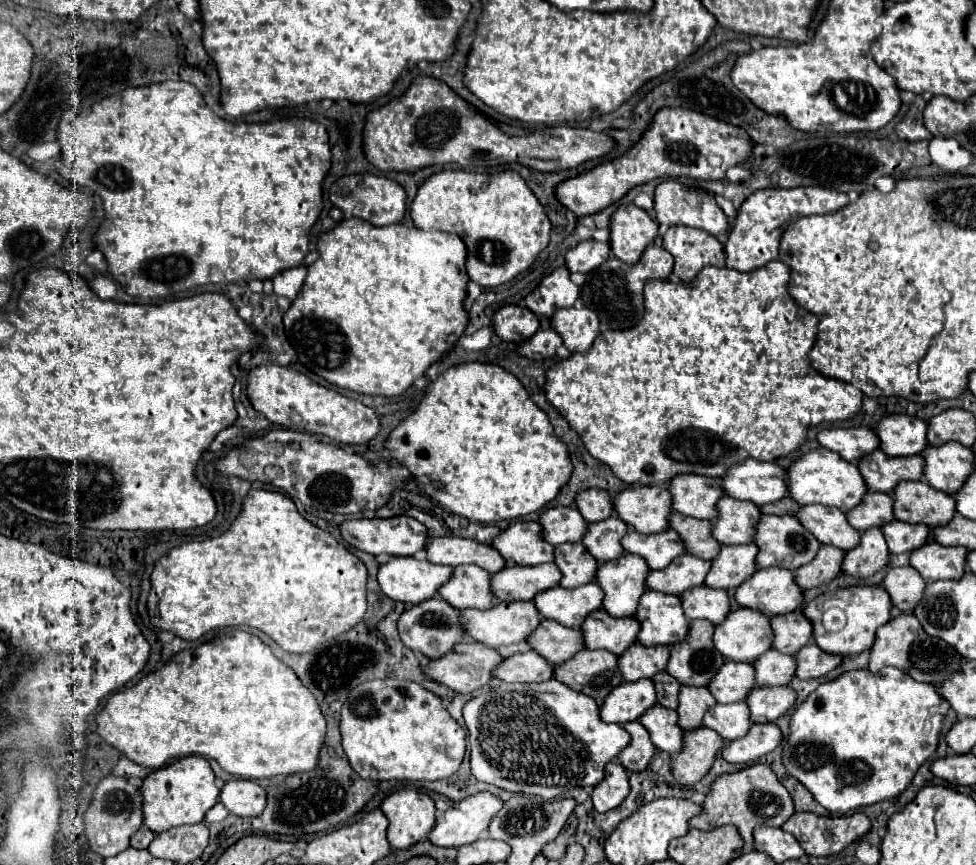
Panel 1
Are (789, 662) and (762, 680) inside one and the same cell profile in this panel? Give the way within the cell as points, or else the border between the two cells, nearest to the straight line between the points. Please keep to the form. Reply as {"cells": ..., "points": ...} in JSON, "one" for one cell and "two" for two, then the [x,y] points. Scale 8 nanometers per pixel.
{"cells":"one","points":[[765,664]]}

